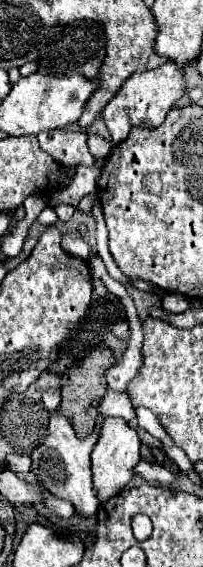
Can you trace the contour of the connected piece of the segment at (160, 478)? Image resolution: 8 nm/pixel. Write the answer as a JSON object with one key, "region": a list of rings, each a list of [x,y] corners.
{"region":[[[146,460],[138,462],[136,474],[140,474],[146,482],[154,482],[154,484],[160,484],[160,486],[172,486],[178,480],[176,472],[170,472],[164,466],[152,464],[152,462],[146,462]]]}

